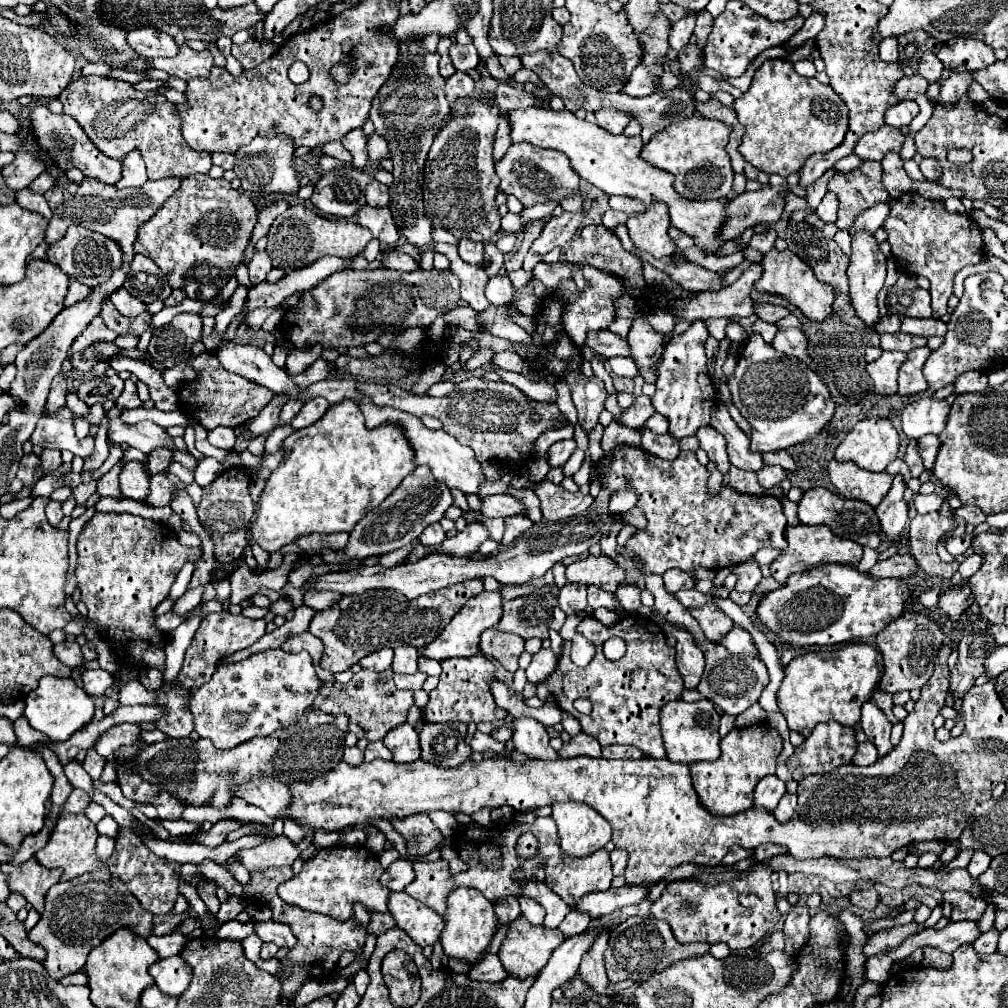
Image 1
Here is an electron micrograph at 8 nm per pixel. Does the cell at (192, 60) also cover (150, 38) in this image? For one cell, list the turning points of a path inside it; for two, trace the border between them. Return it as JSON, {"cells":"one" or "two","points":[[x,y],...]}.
{"cells":"two","points":[[150,61],[152,58],[155,57],[174,57],[174,54],[177,54],[178,51],[178,44]]}

